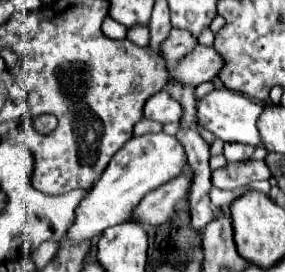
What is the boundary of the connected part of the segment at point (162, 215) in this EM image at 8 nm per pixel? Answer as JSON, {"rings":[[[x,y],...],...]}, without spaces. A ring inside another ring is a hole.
{"rings":[[[188,169],[188,177],[178,175],[176,179],[168,181],[168,185],[164,183],[158,189],[150,191],[132,211],[132,221],[144,227],[166,223],[174,213],[174,205],[188,195],[190,181],[192,181],[192,171]]]}

